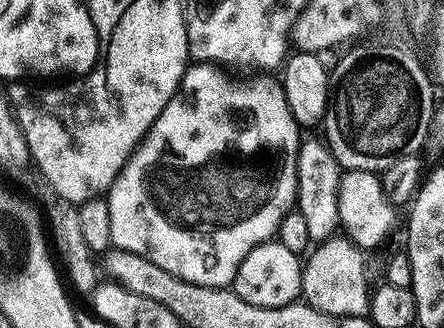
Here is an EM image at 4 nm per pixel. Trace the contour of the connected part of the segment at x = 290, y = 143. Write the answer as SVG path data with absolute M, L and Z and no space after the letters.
M207 69L203 76L195 83L195 92L191 99L182 103L179 97L172 99L170 106L166 108L158 122L148 132L146 139L136 149L130 162L123 167L123 172L115 179L114 185L105 196L107 209L111 213L113 229L110 228L109 239L120 251L137 253L153 265L161 265L173 277L181 277L190 283L196 283L202 287L224 287L230 288L239 266L247 259L247 254L254 249L258 243L267 243L276 238L279 233L279 226L283 218L293 211L296 206L298 193L298 155L301 144L301 126L291 112L287 104L288 92L283 91L271 79L234 79L226 75L223 69Z

